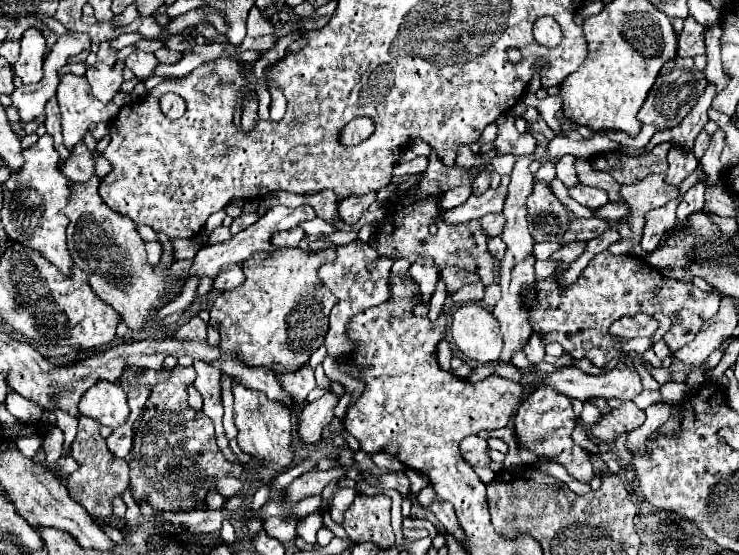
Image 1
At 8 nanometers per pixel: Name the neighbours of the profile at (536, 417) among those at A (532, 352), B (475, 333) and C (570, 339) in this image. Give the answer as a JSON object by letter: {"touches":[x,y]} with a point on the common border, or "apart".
{"A":"apart","B":"apart","C":"apart"}

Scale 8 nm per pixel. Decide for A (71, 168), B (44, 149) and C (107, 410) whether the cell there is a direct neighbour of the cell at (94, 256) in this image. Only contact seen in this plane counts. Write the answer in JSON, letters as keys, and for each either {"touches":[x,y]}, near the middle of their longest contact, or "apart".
{"A":{"touches":[86,181]},"B":{"touches":[66,227]},"C":"apart"}

